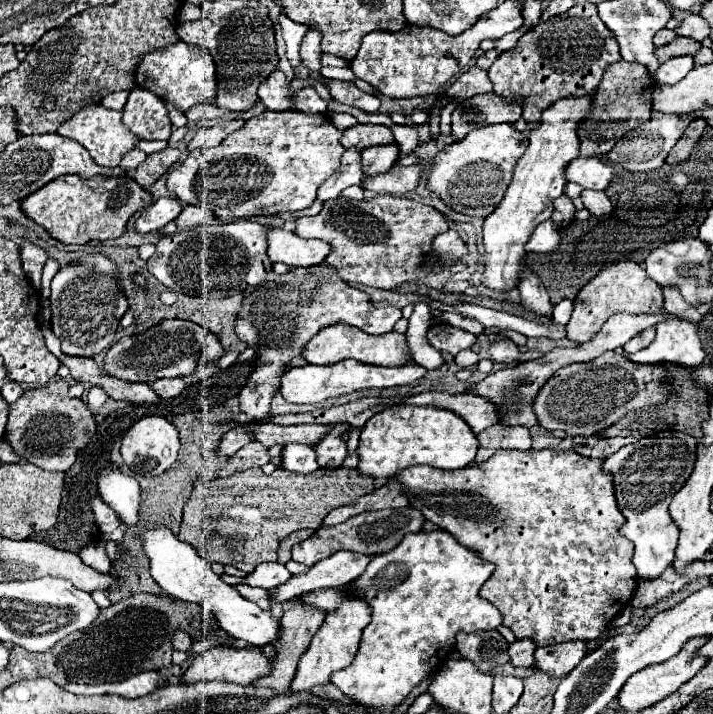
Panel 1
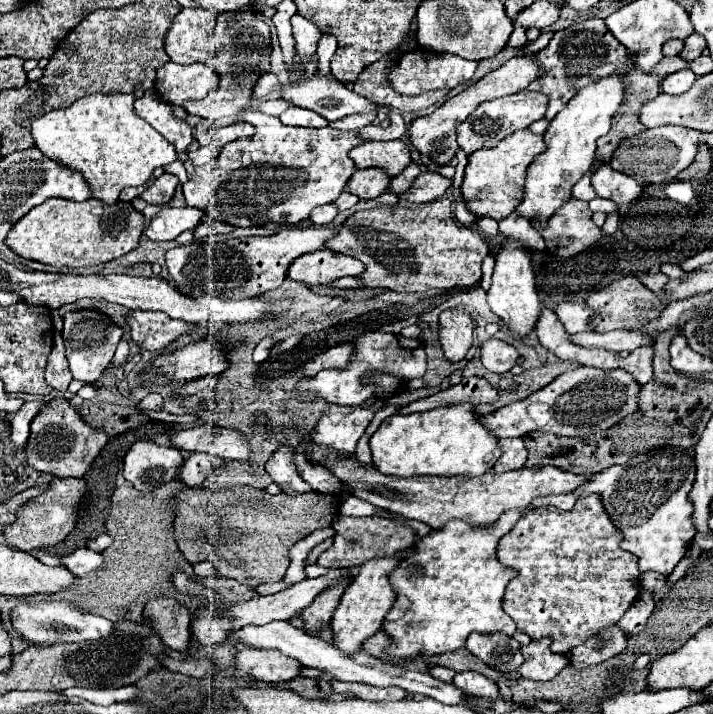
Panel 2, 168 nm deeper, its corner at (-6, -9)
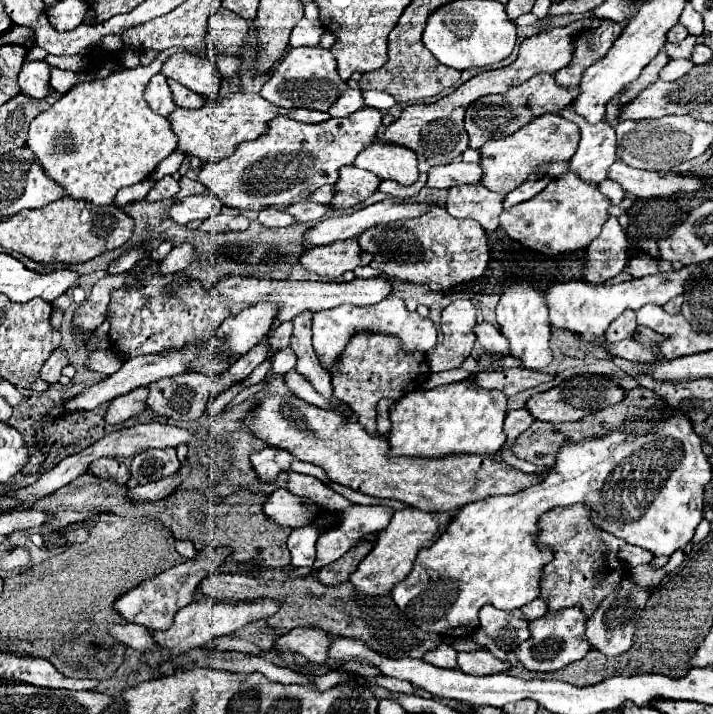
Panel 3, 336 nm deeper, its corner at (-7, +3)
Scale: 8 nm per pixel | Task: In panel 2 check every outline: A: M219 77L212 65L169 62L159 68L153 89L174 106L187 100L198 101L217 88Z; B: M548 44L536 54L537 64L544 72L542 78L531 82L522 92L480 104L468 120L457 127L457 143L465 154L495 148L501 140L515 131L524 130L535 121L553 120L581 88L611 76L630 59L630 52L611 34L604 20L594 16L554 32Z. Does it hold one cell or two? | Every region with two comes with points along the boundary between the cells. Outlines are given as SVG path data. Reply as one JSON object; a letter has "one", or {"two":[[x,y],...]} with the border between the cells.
{"A":"one","B":{"two":[[528,89],[538,90],[548,98],[545,118]]}}

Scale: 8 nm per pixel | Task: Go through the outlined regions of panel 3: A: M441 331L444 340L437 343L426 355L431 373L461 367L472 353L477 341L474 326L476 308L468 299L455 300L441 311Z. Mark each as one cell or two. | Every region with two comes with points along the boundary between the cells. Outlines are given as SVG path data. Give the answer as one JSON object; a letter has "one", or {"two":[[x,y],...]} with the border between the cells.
{"A":"one"}

